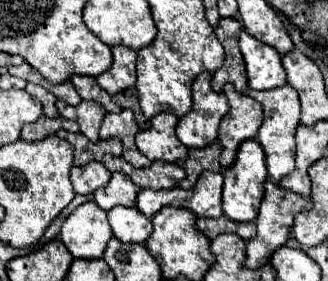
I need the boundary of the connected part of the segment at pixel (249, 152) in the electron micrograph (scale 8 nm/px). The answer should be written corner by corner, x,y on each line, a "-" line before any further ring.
245,141
239,151
237,159
231,169
223,171
225,175
225,185
223,185
223,213
237,223
247,223
257,219
259,203
265,195
265,181
269,179
267,175
267,165
265,165
265,153
263,147
257,141

